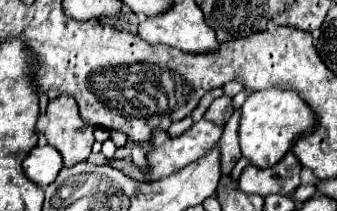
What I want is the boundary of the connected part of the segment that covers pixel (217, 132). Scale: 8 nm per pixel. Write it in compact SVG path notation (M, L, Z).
M198 121L180 137L170 139L166 131L154 131L152 145L154 151L148 155L150 169L146 173L148 181L158 181L160 177L168 177L170 173L186 167L188 163L202 157L214 143L218 143L224 125L212 121Z

